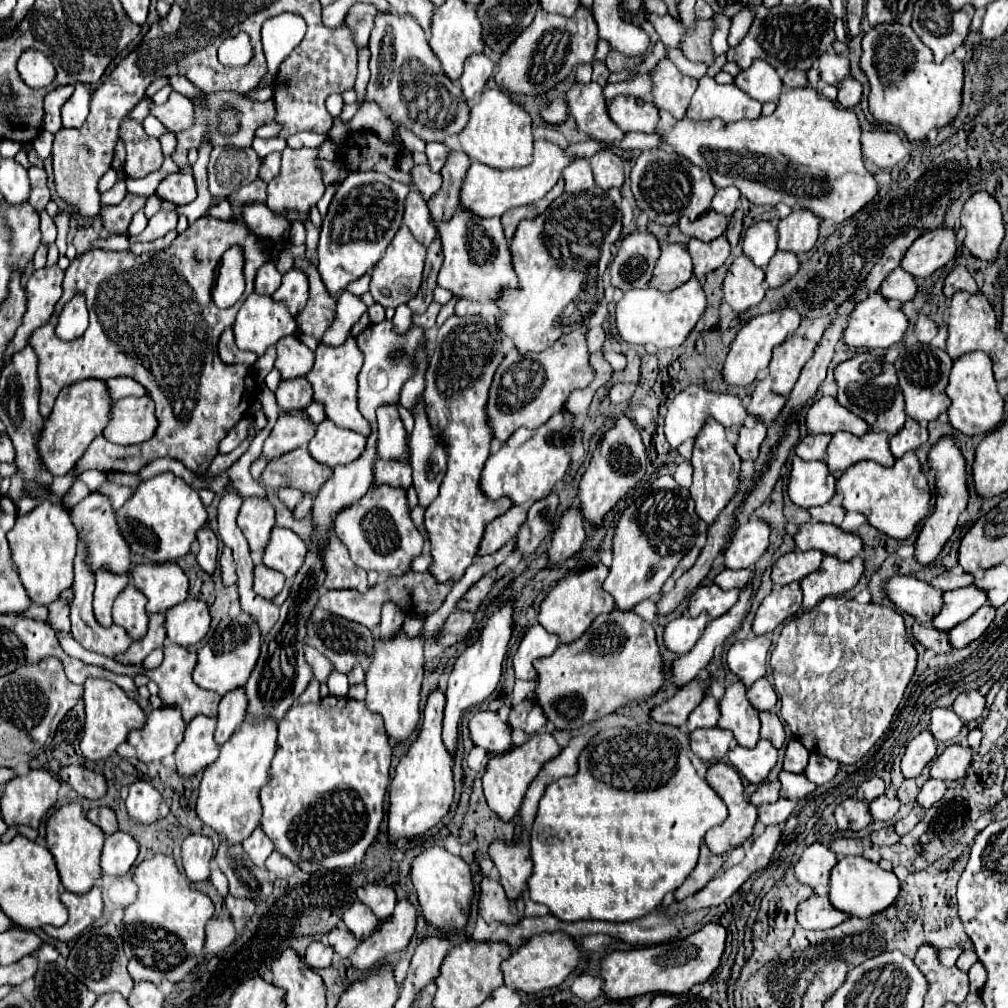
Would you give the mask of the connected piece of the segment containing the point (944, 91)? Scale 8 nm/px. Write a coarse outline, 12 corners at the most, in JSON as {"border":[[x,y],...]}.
{"border":[[876,24],[860,68],[878,122],[922,140],[960,110],[964,68]]}

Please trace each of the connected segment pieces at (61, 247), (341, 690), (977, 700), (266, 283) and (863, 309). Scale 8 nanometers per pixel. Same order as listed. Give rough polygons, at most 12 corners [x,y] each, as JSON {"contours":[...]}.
{"contours":[[[58,210],[52,218],[58,230],[56,246],[59,254],[67,250],[68,226],[72,214]],[[334,670],[328,676],[332,696],[348,694],[346,674]],[[976,690],[962,692],[954,712],[964,724],[984,714],[986,700]],[[274,262],[262,264],[254,292],[272,296],[282,274]],[[872,294],[854,306],[842,340],[850,348],[890,348],[908,320]]]}

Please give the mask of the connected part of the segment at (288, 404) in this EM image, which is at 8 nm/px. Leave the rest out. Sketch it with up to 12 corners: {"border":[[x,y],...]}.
{"border":[[282,380],[276,402],[282,412],[306,410],[310,382]]}

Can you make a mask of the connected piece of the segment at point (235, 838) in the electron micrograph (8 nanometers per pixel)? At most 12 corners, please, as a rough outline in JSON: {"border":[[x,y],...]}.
{"border":[[244,720],[204,770],[198,816],[228,844],[262,816],[278,722]]}

